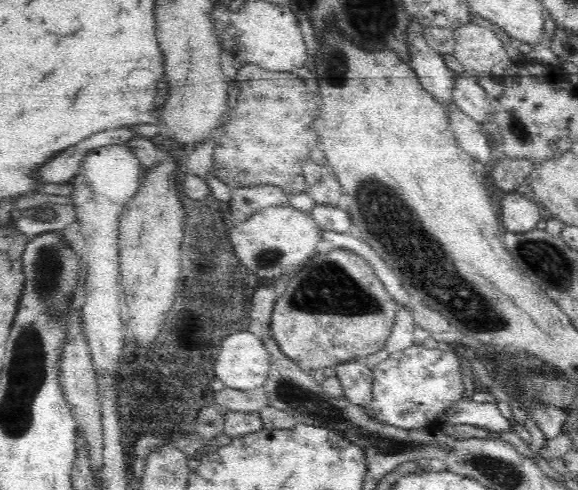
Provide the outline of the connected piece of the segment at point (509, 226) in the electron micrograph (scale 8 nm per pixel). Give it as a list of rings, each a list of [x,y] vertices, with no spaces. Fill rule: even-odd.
[[[508,192],[501,201],[501,223],[508,232],[524,233],[533,230],[536,223],[543,218],[536,202],[529,199],[528,194]]]

